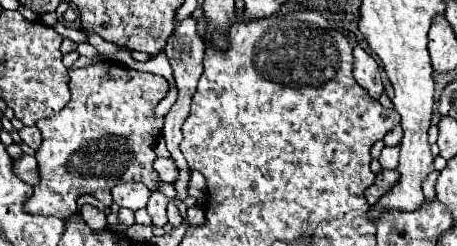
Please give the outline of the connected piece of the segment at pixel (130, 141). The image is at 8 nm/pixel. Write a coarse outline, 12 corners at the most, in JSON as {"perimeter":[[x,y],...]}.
{"perimeter":[[72,68],[70,102],[36,124],[26,212],[68,220],[82,194],[156,192],[166,78]]}

